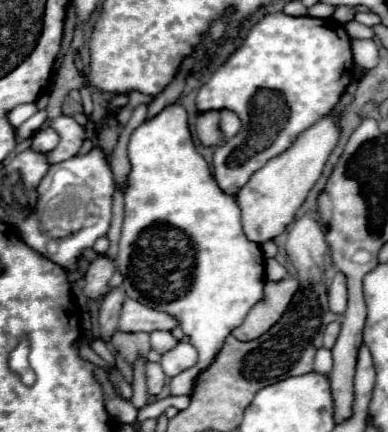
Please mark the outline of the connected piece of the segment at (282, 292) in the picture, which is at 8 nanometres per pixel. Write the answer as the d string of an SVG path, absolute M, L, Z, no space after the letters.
M287 277L281 281L267 281L263 299L253 305L243 325L233 329L233 335L239 341L253 341L265 331L269 331L287 309L297 287L299 287L299 281L295 277Z

